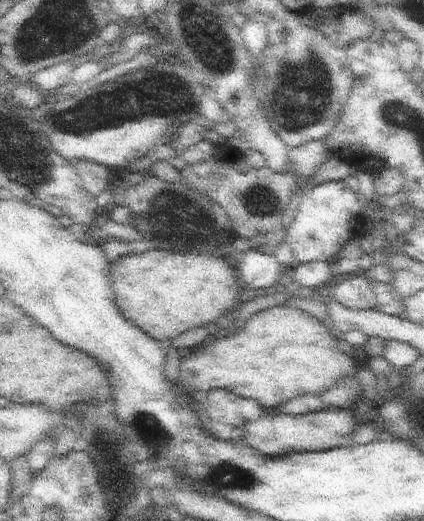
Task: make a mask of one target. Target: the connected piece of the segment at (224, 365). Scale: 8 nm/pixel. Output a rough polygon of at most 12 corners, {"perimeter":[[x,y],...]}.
{"perimeter":[[253,314],[180,359],[191,395],[226,389],[277,409],[360,364],[324,320]]}

